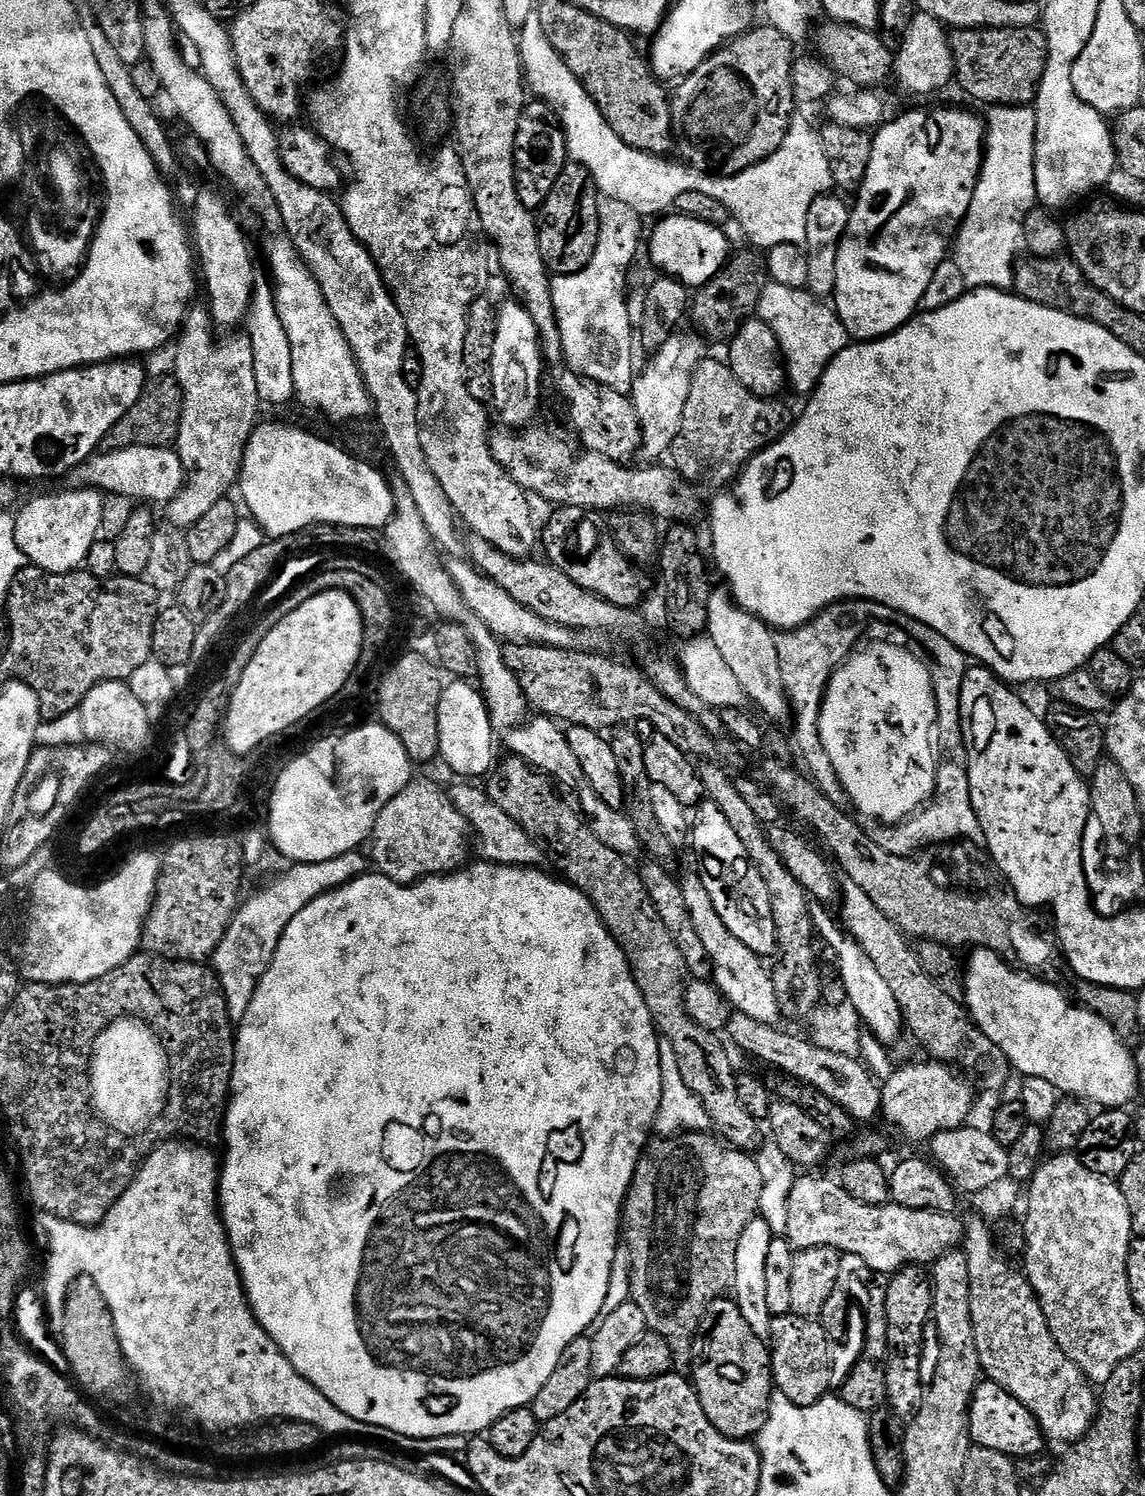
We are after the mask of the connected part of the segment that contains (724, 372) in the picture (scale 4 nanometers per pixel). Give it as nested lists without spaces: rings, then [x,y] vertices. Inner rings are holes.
[[[705,358],[693,374],[693,384],[690,386],[689,398],[686,400],[685,410],[682,413],[682,428],[678,436],[674,438],[670,449],[670,459],[673,460],[671,463],[685,479],[697,485],[731,485],[756,453],[775,444],[780,437],[791,430],[794,412],[792,416],[791,410],[786,405],[779,404],[780,402],[776,398],[764,399],[761,396],[755,396],[738,380],[723,359]]]

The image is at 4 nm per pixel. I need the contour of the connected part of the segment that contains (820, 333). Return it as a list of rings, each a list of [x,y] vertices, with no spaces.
[[[770,282],[762,290],[758,309],[759,319],[772,320],[770,330],[777,336],[780,351],[787,367],[787,383],[798,395],[807,397],[815,392],[828,364],[839,352],[849,347],[850,337],[846,326],[823,299],[817,299],[808,290],[791,288]]]

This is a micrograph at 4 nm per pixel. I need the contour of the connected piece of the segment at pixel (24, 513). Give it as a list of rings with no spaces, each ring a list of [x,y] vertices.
[[[71,490],[56,492],[53,496],[36,496],[21,512],[15,513],[14,538],[23,559],[44,572],[75,572],[87,561],[93,544],[101,535],[100,523],[104,520],[105,493],[100,490]]]

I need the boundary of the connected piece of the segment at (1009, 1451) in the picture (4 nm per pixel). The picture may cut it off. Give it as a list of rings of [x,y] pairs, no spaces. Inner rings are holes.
[[[985,1379],[972,1395],[968,1427],[971,1441],[977,1447],[1017,1459],[1036,1456],[1046,1445],[1046,1438],[1033,1415],[1004,1387],[989,1379]]]

